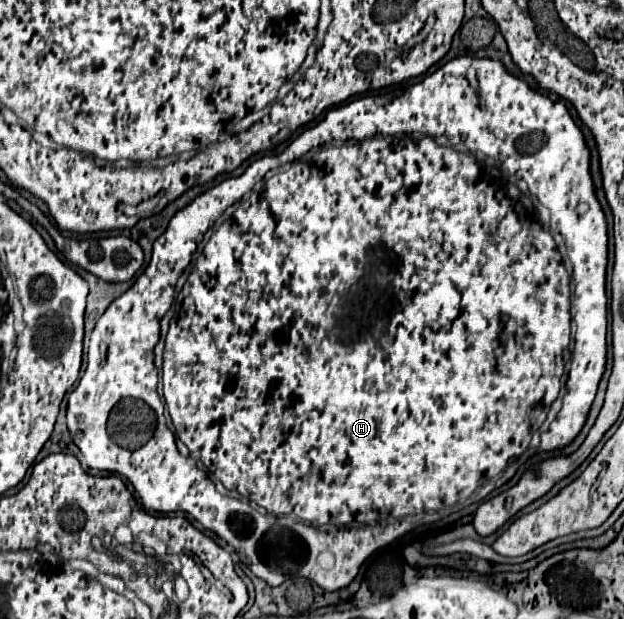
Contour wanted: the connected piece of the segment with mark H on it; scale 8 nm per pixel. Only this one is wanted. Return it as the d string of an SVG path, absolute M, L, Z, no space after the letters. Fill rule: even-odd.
M456 57L456 59L452 59L452 61L448 61L448 63L446 63L446 65L442 65L442 67L440 67L440 69L436 69L436 71L434 71L434 73L432 73L432 75L428 75L428 77L426 77L426 79L424 79L424 81L420 81L420 83L416 83L416 85L410 85L410 87L406 87L406 89L404 89L404 93L400 93L400 95L394 95L394 93L382 93L382 95L368 95L368 97L362 97L362 99L356 99L356 101L352 101L352 103L348 103L348 105L344 105L344 107L340 107L340 109L332 109L332 111L330 111L330 113L328 113L328 115L326 115L326 117L324 117L324 119L322 119L322 121L320 121L320 122L319 122L319 123L318 123L318 124L317 124L317 125L316 125L316 126L314 126L314 127L313 127L313 128L311 128L311 129L307 129L307 130L306 130L306 131L304 131L304 132L303 132L303 133L302 133L302 134L301 134L301 135L300 135L300 136L298 136L298 137L297 137L297 138L296 138L296 139L294 139L294 140L293 140L293 141L292 141L292 142L291 142L291 143L290 143L290 145L289 145L289 146L288 146L288 147L287 147L287 148L286 148L286 149L285 149L285 150L284 150L284 152L282 152L282 153L279 153L279 154L274 154L274 155L267 155L267 156L265 156L265 157L263 157L263 158L261 158L261 159L260 159L260 161L256 161L256 163L254 163L254 165L252 165L252 169L250 169L250 171L246 171L246 173L244 173L244 175L240 175L240 177L232 177L232 179L226 179L226 181L222 181L222 183L218 183L218 185L216 185L216 187L212 187L212 189L208 189L208 191L206 191L206 193L202 193L202 195L200 195L200 197L196 197L196 199L194 199L194 201L192 201L192 203L190 203L190 205L186 205L186 207L184 207L184 209L180 209L180 211L178 211L178 213L176 213L176 215L174 215L174 217L172 217L172 221L170 221L170 225L168 225L168 229L166 229L166 231L164 231L164 233L162 233L162 235L160 235L160 237L158 237L158 239L156 239L156 241L154 241L154 253L152 253L152 261L150 261L150 263L148 263L148 267L146 267L146 271L144 271L144 273L142 273L142 275L140 275L140 277L138 277L138 279L136 279L136 283L134 283L134 285L132 285L132 287L130 287L130 289L128 289L128 291L126 291L126 293L124 293L124 295L120 295L120 297L118 297L118 299L114 299L114 301L112 301L112 305L110 305L110 307L108 307L108 309L106 309L106 313L104 313L104 315L102 315L102 317L100 317L100 319L98 319L98 321L97 321L97 322L96 322L96 327L94 327L94 329L93 329L93 331L92 331L92 333L91 333L91 337L90 337L90 347L89 347L89 350L88 350L88 367L86 367L86 371L84 371L84 375L82 375L82 377L80 377L80 383L78 383L78 387L76 387L76 391L72 391L72 393L70 393L70 397L68 397L68 411L66 411L66 417L68 417L68 429L70 429L70 435L72 435L72 439L74 439L74 443L76 443L76 445L78 445L78 447L80 447L80 451L82 451L82 455L84 455L84 461L86 461L86 465L88 465L88 467L89 467L89 468L90 468L90 469L92 469L92 470L94 470L94 471L112 471L112 473L120 473L120 475L124 475L124 477L126 477L126 479L130 479L130 483L132 483L132 485L134 485L134 489L136 489L136 491L138 491L138 495L140 495L140 499L142 499L142 503L144 503L144 507L146 507L146 509L152 509L152 511L156 511L156 512L160 512L160 513L171 513L171 514L172 514L172 513L176 513L176 512L182 512L182 511L183 511L183 512L185 512L185 513L187 513L187 514L189 514L189 515L191 515L191 517L192 517L192 518L194 518L194 520L195 520L195 521L197 521L197 522L198 522L198 523L199 523L199 524L200 524L200 526L202 526L202 527L204 527L204 529L208 529L208 531L212 531L212 532L213 532L213 533L216 533L216 535L218 535L218 537L222 537L222 539L224 539L224 541L226 541L226 543L228 543L228 545L230 545L230 547L234 547L234 551L236 551L236 553L240 553L240 555L242 555L242 557L244 557L244 559L246 559L246 565L248 565L248 567L250 567L250 569L252 569L252 573L254 573L254 575L256 575L256 577L260 577L260 579L264 579L264 581L266 581L266 583L268 583L268 585L270 585L270 587L278 587L278 585L280 585L280 583L282 583L282 581L286 581L286 579L290 579L290 577L306 577L306 579L310 579L310 581L314 581L314 583L318 583L318 585L320 585L320 587L322 587L322 589L324 589L324 591L336 591L336 589L342 589L342 587L346 587L346 585L348 585L348 583L350 583L350 581L352 581L352 579L354 579L354 577L356 577L356 573L358 573L358 569L360 569L360 565L362 565L362 563L364 563L364 561L366 561L366 559L368 559L368 557L370 557L370 555L372 555L372 553L374 553L374 551L376 551L376 549L382 549L382 547L386 547L386 545L390 545L390 543L392 543L392 541L396 541L396 539L400 539L400 537L402 537L402 535L404 535L404 533L408 533L408 531L412 531L412 529L414 529L414 523L408 523L408 521L400 521L400 523L398 523L398 525L396 525L396 527L392 527L392 525L388 525L388 527L384 527L384 529L382 529L382 525L373 525L373 524L375 524L375 523L376 523L376 522L374 522L374 521L383 521L383 520L385 520L385 514L389 514L389 515L392 515L392 516L394 516L394 517L404 517L404 515L416 515L416 513L424 513L424 511L438 511L438 509L444 509L444 507L448 507L448 505L454 505L454 503L456 503L456 501L460 501L460 499L464 499L464 497L468 497L468 495L470 495L470 493L472 493L472 491L474 491L474 489L476 489L476 487L480 487L480 485L482 485L482 483L484 483L484 481L488 481L488 479L492 479L492 477L496 477L496 475L498 475L498 473L500 473L500 471L502 471L502 469L506 469L506 465L508 465L508 463L510 463L510 459L514 459L514 457L518 457L518 455L522 455L522 453L524 453L524 449L526 449L526 447L528 447L528 443L530 443L530 437L532 437L532 433L534 433L534 429L538 429L538 427L540 427L540 423L542 423L542 421L544 421L544 419L546 419L546 413L548 413L548 407L550 407L550 403L552 403L552 401L554 401L554 399L556 399L556 397L558 397L558 391L560 391L560 377L562 377L562 373L564 373L564 365L566 365L566 361L568 361L568 359L570 359L570 349L568 349L568 345L570 345L570 319L572 319L572 317L570 317L570 277L568 277L568 273L566 273L566 269L564 269L564 267L562 267L562 261L560 261L560 253L558 253L558 251L556 251L556 243L554 243L554 239L552 239L552 235L550 235L550 231L548 231L548 227L546 227L546 225L544 225L544 223L542 223L542 219L540 219L540 215L538 215L538 207L536 207L536 202L539 202L539 203L541 203L541 204L542 204L542 205L546 205L546 207L548 207L548 211L550 211L550 217L552 217L552 219L550 219L550 225L552 225L552 231L556 231L556 233L560 233L560 235L562 235L562 237L564 237L564 241L566 241L566 251L567 251L567 254L568 254L568 257L570 257L570 261L572 261L572 283L574 283L574 291L572 291L572 305L574 305L574 307L576 307L576 313L574 313L574 321L576 321L576 337L574 337L574 341L576 341L576 343L574 343L574 353L572 353L572 367L570 367L570 373L568 373L568 391L566 391L566 395L564 395L564 403L562 403L562 409L560 409L560 411L558 411L558 415L556 415L556 419L554 419L554 421L552 421L552 423L550 423L550 427L548 427L548 431L544 431L544 433L540 433L540 445L542 445L542 449L558 449L558 447L564 447L564 445L566 445L566 443L570 443L570 441L572 441L572 439L574 439L574 437L576 437L576 435L578 435L578 433L580 433L580 429L582 429L582 425L584 425L584 421L586 421L586 415L588 415L588 409L590 409L590 405L592 405L592 401L594 401L594 395L596 395L596 387L598 387L598 383L600 383L600 377L602 377L602 373L604 373L604 369L606 369L606 263L608 263L608 235L606 235L606 217L604 217L604 213L602 213L602 207L600 207L600 203L598 203L598 199L596 199L596 193L594 193L594 185L592 185L592 177L590 177L590 151L588 151L588 147L586 147L586 143L584 143L584 137L582 137L582 131L580 131L580 129L578 129L578 125L576 125L576 123L574 123L574 119L572 119L572 117L570 117L570 113L568 113L568 109L566 109L566 105L564 105L564 101L560 101L560 99L554 99L554 97L552 97L552 95L546 95L546 93L542 93L542 91L538 91L538 89L534 89L534 87L532 87L532 85L530 85L530 83L528 83L528 81L524 81L524 79L518 79L518 77L514 77L514 75L510 75L510 73L508 73L508 71L506 71L506 69L504 69L504 65L502 65L502 63L500 63L500 61L496 61L496 59L476 59L476 57ZM286 163L290 163L290 169L288 169L288 171L284 171L284 173L276 173L276 175L274 175L274 177L270 177L270 179L266 179L266 175L268 175L268 171L274 171L274 169L278 169L278 167L280 167L280 165L286 165ZM516 181L526 181L526 183L528 183L528 189L530 189L530 193L532 193L532 195L536 195L536 197L532 197L532 195L530 195L530 193L526 193L526 191L520 191L520 189L518 189L518 185L516 185ZM236 201L238 201L238 203L240 203L240 207L238 207L238 209L236 209L236 213L234 213L234 217L232 217L232 219L230 219L230 221L226 221L226 223L224 223L224 225L222 225L222 227L220 227L220 229L218 229L218 231L214 231L214 235L212 235L212 239L210 239L210 241L208 241L208 243L206 243L206 247L204 247L204 251L202 251L202 255L200 255L200 257L198 257L198 261L196 261L196 258L194 258L194 259L193 259L193 260L192 260L192 255L194 255L194 249L198 249L198 243L200 243L200 241L202 241L202 237L204 237L204 233L206 233L206 231L208 231L208 229L210 229L210 227L212 227L212 225L214 225L214 223L216 223L216 221L218 221L218 219L220 219L220 215L222 215L222 213L224 213L224 211L226 211L226 209L228 209L228 207L230 207L230 205L232 205L232 203L236 203ZM176 281L177 281L177 283L185 283L185 282L186 282L186 285L184 285L184 287L182 287L182 291L180 291L180 293L178 293L178 297L176 297L176 303L174 303L174 315L172 315L172 321L170 321L170 323L169 323L169 321L168 321L168 320L169 320L169 318L170 318L170 316L167 316L167 317L166 317L166 318L165 318L165 320L167 320L167 321L166 321L166 323L163 323L163 322L162 322L162 321L160 321L160 319L162 319L162 317L164 317L164 315L166 315L166 313L168 313L168 309L170 309L170 305L172 305L172 301L174 301L174 287L176 287ZM162 383L164 383L164 399L166 399L166 405L168 405L168 411L170 411L170 417L172 417L172 423L174 423L174 427L176 427L176 433L178 433L178 439L182 439L182 441L184 441L184 443L186 443L186 447L188 447L188 449L190 449L190 455L192 455L192 457L194 457L194 459L198 459L198 461L202 461L202 463L204 463L204 465L206 465L206 468L205 468L205 467L203 467L203 469L204 469L204 470L206 470L206 469L208 469L208 471L210 471L210 473L212 473L212 475L214 475L214 477L216 477L216 479L218 479L218 481L222 481L222 485L224 485L224 487L226 487L226 489L232 489L232 491L238 491L238 493L240 493L240 495L242 495L242 497L246 497L246 499L248 499L248 501L266 501L266 505L274 505L274 509L278 509L278 505L290 505L290 509L294 509L294 513L302 513L302 517L310 517L310 523L316 523L316 525L324 525L324 526L322 526L322 527L321 527L321 529L318 529L318 527L314 527L314 525L310 525L310 523L304 523L304 521L296 521L296 519L294 519L294 521L292 521L292 519L288 519L288 517L286 517L286 519L282 519L282 517L280 517L280 515L272 515L272 513L266 513L266 515L262 515L262 513L260 513L260 511L256 511L256 510L255 510L255 509L253 509L253 508L252 508L252 507L251 507L251 506L250 506L250 504L249 504L249 502L247 502L247 501L246 501L246 500L243 500L243 501L242 501L242 499L232 499L232 497L224 497L224 495L220 495L220 493L216 493L216 487L214 487L214 483L212 483L212 481L210 481L210 479L208 479L208 475L206 475L206 473L204 473L204 471L202 471L202 469L198 469L198 467L196 467L196 461L194 461L194 459L188 459L188 457L184 457L184 455L180 455L180 452L183 452L183 453L186 453L186 452L188 452L188 451L187 451L187 450L186 450L186 447L185 447L185 446L184 446L184 445L183 445L183 446L181 446L181 450L180 450L180 448L179 448L179 451L178 451L178 444L177 444L177 443L176 443L176 435L174 435L174 431L172 431L172 429L168 429L168 427L166 427L166 417L164 417L164 403L162 403L162 401L160 401L160 397L161 397L161 398L163 398L163 385L162 385ZM248 513L249 513L249 515L250 515L250 518L251 518L251 521L254 521L254 525L253 525L253 526L252 526L252 525L251 525L251 526L250 526L250 521L246 521L246 514L248 514ZM326 523L334 523L334 525L352 525L352 523L360 523L360 525L354 525L354 527L335 527L335 526L334 526L334 525L326 525ZM286 525L288 525L288 527L290 527L290 529L292 529L292 531L294 531L294 533L272 533L272 531L274 531L274 529L276 529L276 527L286 527Z

